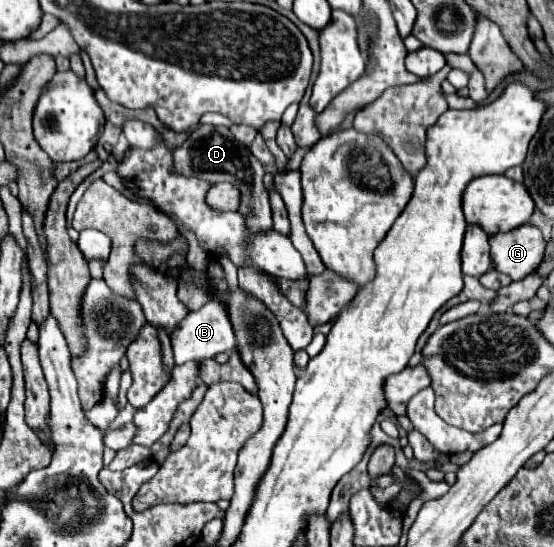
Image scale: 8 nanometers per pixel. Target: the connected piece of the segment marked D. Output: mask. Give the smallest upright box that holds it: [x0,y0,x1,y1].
[173,125,271,231]

